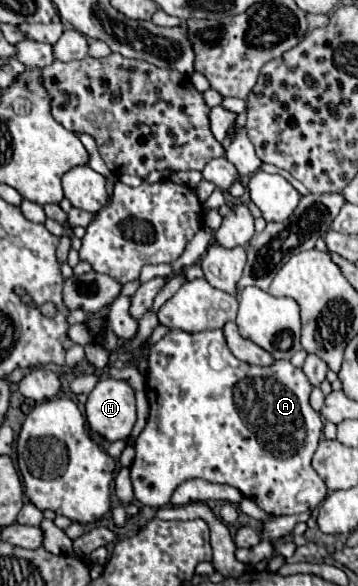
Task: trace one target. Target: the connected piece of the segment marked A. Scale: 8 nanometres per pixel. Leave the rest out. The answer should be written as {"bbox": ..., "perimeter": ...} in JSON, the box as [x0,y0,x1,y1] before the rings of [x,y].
{"bbox":[131,330,327,516],"perimeter":[[[173,330],[151,346],[145,386],[151,412],[145,430],[135,440],[135,460],[131,464],[131,484],[141,504],[167,506],[173,490],[191,478],[231,484],[273,516],[301,514],[317,508],[327,496],[323,480],[311,466],[323,432],[321,414],[309,406],[313,384],[289,360],[277,360],[267,368],[251,366],[233,356],[223,330],[197,334]]]}

